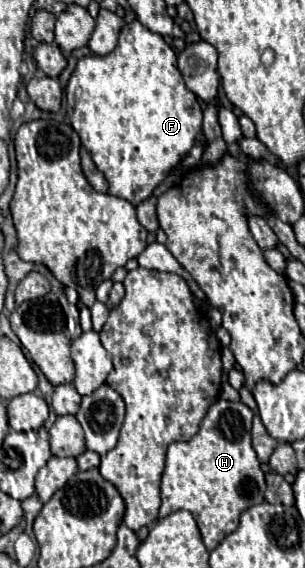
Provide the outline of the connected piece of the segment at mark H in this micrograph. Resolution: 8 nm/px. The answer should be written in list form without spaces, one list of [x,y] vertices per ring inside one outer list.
[[[218,399],[210,405],[198,433],[188,441],[172,443],[166,453],[166,467],[162,473],[162,505],[158,517],[162,519],[180,509],[190,511],[208,551],[212,551],[228,533],[236,529],[244,509],[264,501],[264,473],[250,443],[252,417],[254,413],[244,403]]]

